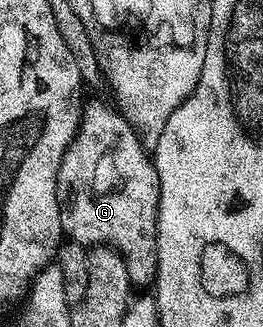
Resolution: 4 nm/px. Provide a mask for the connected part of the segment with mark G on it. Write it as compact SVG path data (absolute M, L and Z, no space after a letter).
M101 101L84 106L77 138L69 145L57 176L57 202L61 212L61 231L68 240L86 247L111 245L127 263L127 275L134 286L154 284L157 276L157 212L159 175L150 150L129 126L124 114Z

